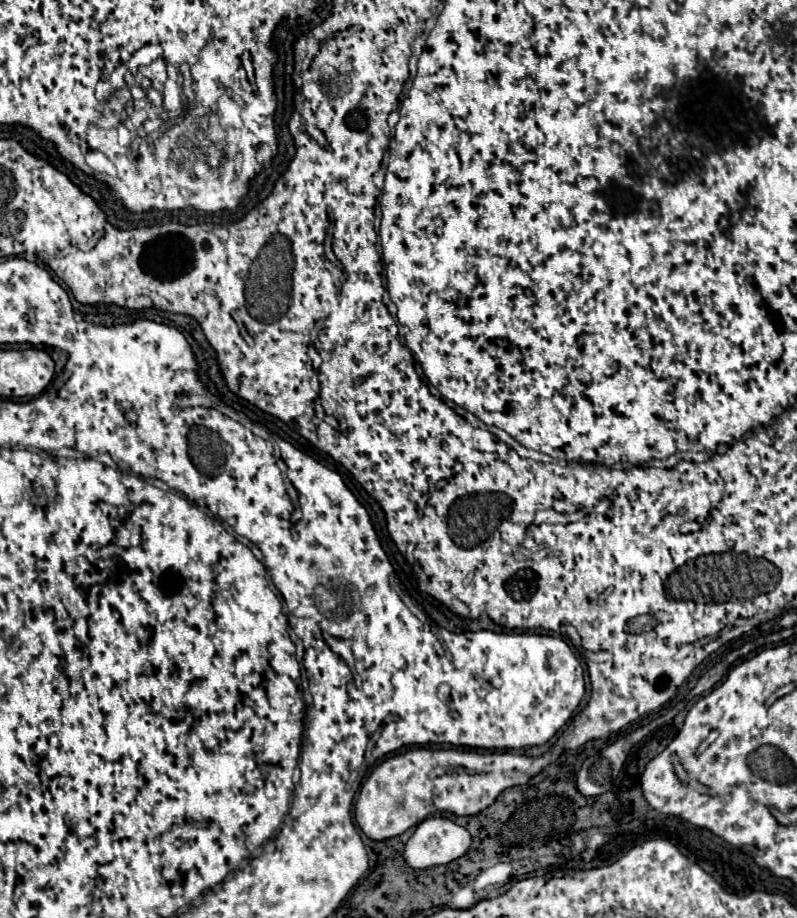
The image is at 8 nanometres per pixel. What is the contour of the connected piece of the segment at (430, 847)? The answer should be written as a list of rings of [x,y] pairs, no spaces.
[[[445,816],[425,818],[405,844],[405,860],[411,868],[423,870],[449,864],[461,858],[471,846],[471,834]]]

